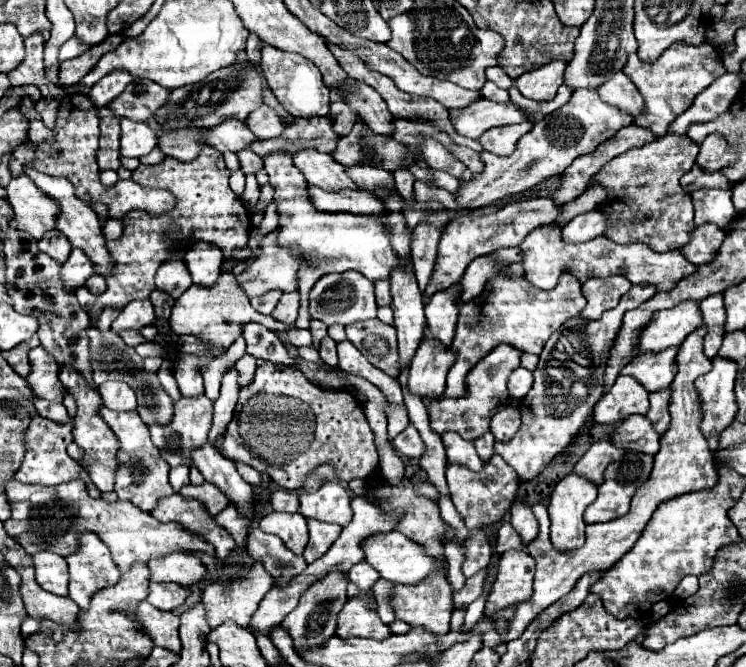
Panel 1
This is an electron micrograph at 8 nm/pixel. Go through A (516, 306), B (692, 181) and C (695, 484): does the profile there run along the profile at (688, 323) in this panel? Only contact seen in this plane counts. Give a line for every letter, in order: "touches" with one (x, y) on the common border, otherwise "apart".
A: apart
B: apart
C: touches (689, 334)

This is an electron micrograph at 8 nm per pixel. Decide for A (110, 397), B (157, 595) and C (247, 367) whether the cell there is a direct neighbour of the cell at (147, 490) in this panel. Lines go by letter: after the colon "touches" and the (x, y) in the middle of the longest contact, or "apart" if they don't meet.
A: touches (118, 411)
B: apart
C: apart

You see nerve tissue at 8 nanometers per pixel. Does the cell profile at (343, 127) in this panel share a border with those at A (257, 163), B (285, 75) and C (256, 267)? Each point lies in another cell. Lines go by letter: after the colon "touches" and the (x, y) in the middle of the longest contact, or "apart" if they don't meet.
A: apart
B: touches (329, 105)
C: apart

